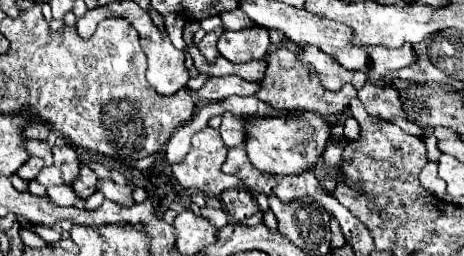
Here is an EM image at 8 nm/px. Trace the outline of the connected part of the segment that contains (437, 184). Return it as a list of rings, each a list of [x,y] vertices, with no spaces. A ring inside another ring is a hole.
[[[428,161],[426,167],[420,171],[420,183],[422,183],[422,187],[426,191],[436,195],[438,199],[442,199],[446,195],[446,185],[438,177],[438,163],[436,161]]]

